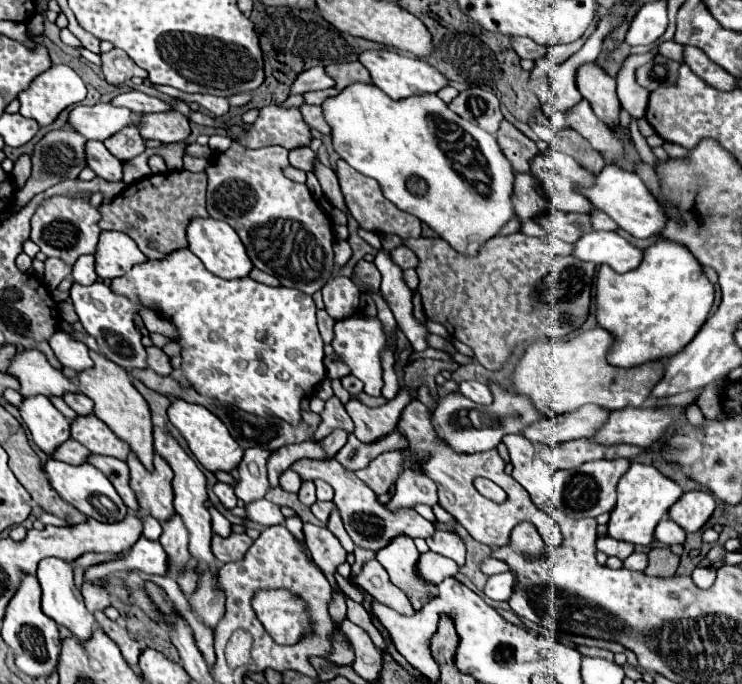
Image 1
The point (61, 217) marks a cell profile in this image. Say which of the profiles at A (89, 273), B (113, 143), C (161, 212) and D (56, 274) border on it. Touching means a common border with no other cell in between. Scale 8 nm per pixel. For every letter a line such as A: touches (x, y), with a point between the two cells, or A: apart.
A: touches (81, 256)
B: apart
C: touches (100, 219)
D: touches (61, 259)

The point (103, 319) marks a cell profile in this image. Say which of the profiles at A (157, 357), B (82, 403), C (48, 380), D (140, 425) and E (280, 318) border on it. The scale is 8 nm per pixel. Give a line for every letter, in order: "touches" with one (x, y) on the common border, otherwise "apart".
A: touches (147, 357)
B: apart
C: apart
D: touches (114, 361)
E: touches (122, 294)

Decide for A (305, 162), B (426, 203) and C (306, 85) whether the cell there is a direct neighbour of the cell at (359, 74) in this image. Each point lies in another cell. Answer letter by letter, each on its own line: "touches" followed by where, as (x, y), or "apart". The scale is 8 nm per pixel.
A: apart
B: touches (356, 82)
C: touches (330, 76)

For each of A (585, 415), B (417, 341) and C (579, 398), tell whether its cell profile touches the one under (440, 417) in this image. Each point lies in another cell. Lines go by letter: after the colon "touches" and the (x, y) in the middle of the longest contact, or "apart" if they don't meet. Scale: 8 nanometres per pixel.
A: touches (528, 425)
B: apart
C: touches (527, 399)

